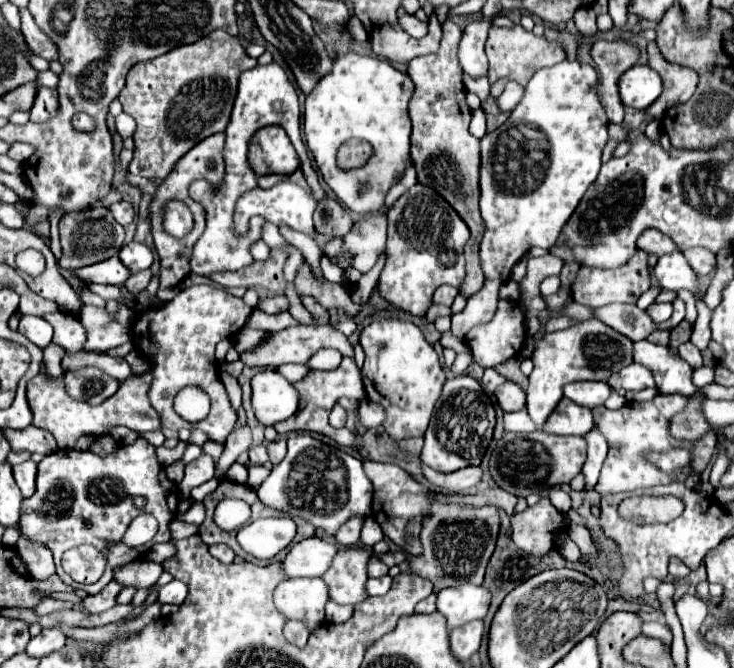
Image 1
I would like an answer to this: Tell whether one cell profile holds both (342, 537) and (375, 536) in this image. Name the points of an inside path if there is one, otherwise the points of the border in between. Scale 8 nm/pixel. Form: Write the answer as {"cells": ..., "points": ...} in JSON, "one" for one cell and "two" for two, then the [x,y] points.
{"cells":"two","points":[[360,545],[360,534],[366,516]]}

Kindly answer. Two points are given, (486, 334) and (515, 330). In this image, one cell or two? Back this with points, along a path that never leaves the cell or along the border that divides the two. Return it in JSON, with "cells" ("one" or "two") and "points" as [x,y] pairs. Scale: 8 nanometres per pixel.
{"cells":"one","points":[[501,330]]}

